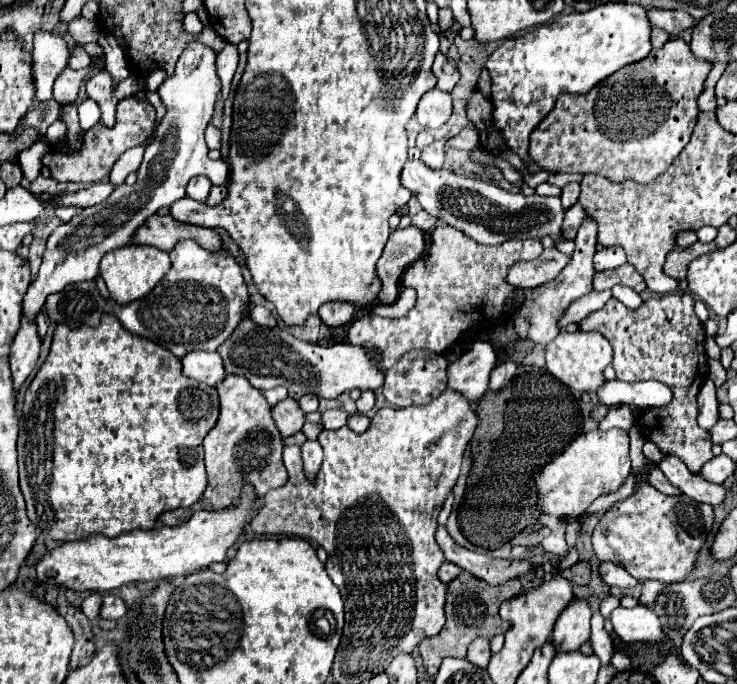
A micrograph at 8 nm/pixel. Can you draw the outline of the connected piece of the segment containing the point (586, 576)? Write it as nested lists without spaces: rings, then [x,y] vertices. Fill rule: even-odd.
[[[578,561],[576,565],[564,569],[560,575],[564,579],[576,583],[576,585],[588,585],[588,581],[590,581],[590,565],[586,561]]]

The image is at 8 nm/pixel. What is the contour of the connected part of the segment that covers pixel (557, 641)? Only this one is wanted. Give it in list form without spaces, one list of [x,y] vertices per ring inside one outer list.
[[[576,599],[568,605],[560,615],[560,621],[556,621],[556,629],[550,637],[556,653],[578,651],[580,645],[590,639],[590,617],[592,611],[584,599]]]

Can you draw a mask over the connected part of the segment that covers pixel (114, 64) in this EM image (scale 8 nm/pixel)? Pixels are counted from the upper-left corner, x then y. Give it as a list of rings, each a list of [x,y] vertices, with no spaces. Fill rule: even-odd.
[[[100,33],[98,43],[100,43],[100,47],[104,49],[106,71],[108,71],[108,73],[112,73],[110,77],[112,77],[116,83],[118,83],[118,81],[122,83],[122,81],[130,75],[130,67],[128,67],[126,59],[124,59],[122,49],[118,47],[116,39],[114,39],[112,35],[108,35],[108,33]]]

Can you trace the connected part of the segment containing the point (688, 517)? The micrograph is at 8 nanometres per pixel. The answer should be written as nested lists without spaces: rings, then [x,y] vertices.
[[[634,425],[630,429],[630,457],[632,457],[632,469],[634,469],[634,493],[630,497],[626,497],[624,501],[614,503],[598,521],[598,525],[594,527],[592,533],[592,549],[594,549],[594,557],[598,561],[612,561],[616,565],[624,565],[624,569],[628,569],[628,573],[632,577],[636,577],[638,581],[646,581],[646,579],[656,579],[662,583],[674,583],[674,581],[682,581],[696,563],[696,553],[698,549],[706,543],[708,533],[712,533],[714,529],[714,511],[710,505],[692,501],[690,497],[674,497],[674,495],[664,495],[658,489],[654,489],[648,483],[648,467],[654,465],[650,459],[644,457],[642,453],[642,445],[644,445],[644,435],[640,433],[638,425]]]

